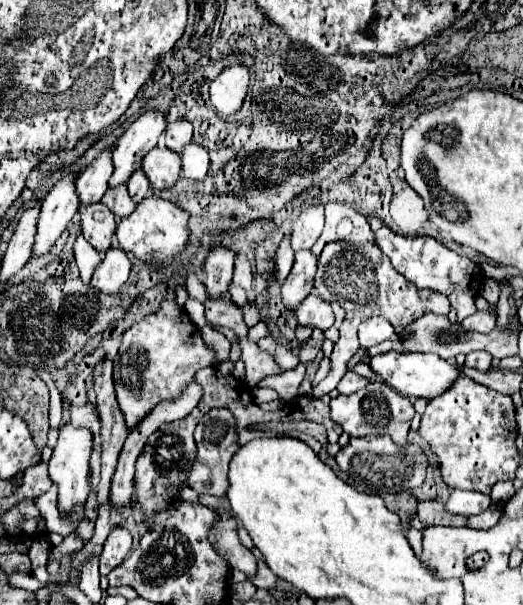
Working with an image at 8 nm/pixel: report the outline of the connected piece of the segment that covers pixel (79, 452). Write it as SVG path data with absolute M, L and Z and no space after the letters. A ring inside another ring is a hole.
M64 424L60 428L58 444L52 452L52 458L48 462L50 478L54 484L58 484L58 510L64 518L72 518L82 522L84 520L84 504L90 494L90 482L88 482L88 460L92 452L92 434L84 428L74 428L72 424Z

